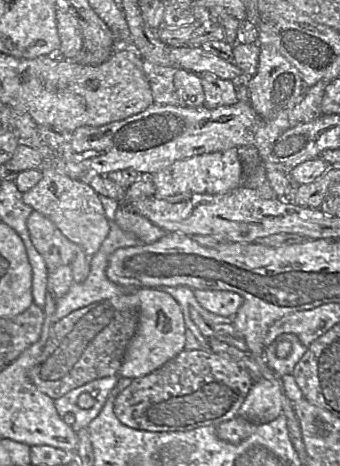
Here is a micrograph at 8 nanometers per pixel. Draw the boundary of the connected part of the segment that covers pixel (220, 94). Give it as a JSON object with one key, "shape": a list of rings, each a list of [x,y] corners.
{"shape":[[[200,74],[205,94],[205,105],[210,108],[236,104],[241,98],[234,81],[213,74]]]}

